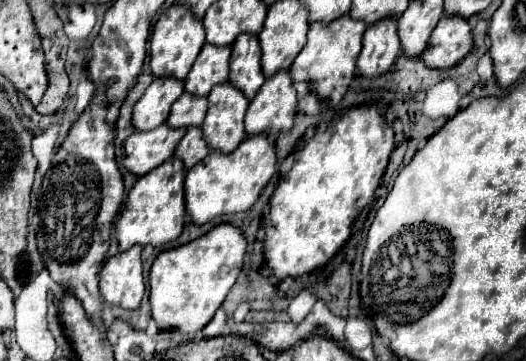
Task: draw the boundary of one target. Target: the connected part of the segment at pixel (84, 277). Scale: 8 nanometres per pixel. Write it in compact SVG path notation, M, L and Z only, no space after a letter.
M105 84L99 86L89 106L75 120L37 192L41 218L37 246L45 266L57 284L69 288L81 300L93 322L103 322L103 298L97 288L97 276L109 250L113 218L123 202L123 176L115 162L115 128L107 122L109 102L105 90Z

